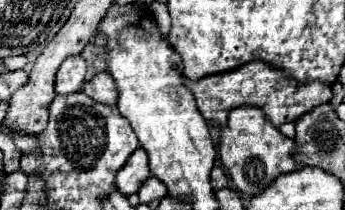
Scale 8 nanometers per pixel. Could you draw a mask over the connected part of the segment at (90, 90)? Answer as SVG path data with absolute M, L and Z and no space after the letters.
M98 73L94 75L82 89L82 93L86 93L88 97L92 97L94 101L100 101L104 105L116 105L116 87L114 81L108 73Z

